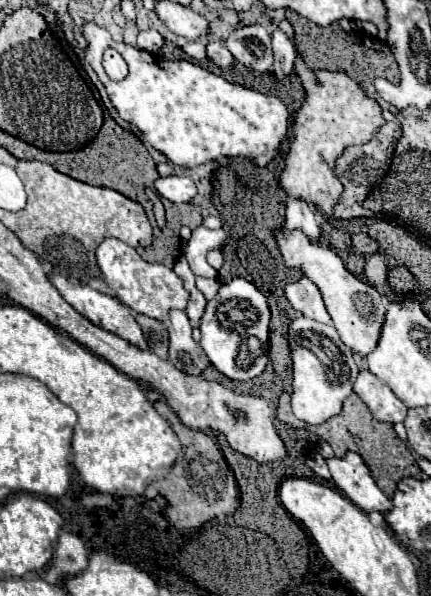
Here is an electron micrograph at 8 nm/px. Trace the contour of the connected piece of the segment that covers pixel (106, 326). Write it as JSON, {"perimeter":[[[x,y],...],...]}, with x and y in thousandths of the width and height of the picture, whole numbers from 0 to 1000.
{"perimeter":[[[130,455],[116,458],[116,471],[121,471],[125,482],[139,488],[139,495],[144,495],[144,498],[148,498],[148,502],[153,502],[153,505],[158,505],[158,508],[162,508],[162,512],[167,512],[190,532],[200,532],[213,545],[223,545],[223,549],[232,549],[232,552],[241,552],[241,555],[255,555],[255,559],[265,559],[265,562],[292,569],[297,576],[306,576],[306,579],[320,582],[320,586],[343,586],[325,545],[320,545],[316,535],[302,529],[297,515],[283,512],[269,498],[241,495],[241,492],[232,492],[232,488],[204,482],[204,478],[190,478],[190,475],[181,475],[181,471],[167,475],[162,468],[135,461]]]}

